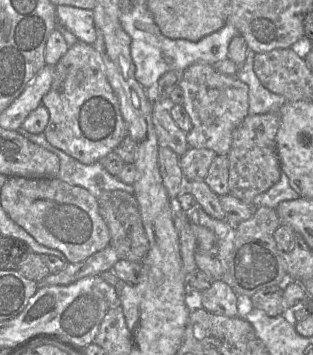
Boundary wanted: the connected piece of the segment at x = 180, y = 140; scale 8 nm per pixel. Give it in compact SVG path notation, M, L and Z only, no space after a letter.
M153 101L152 123L159 146L170 148L179 157L190 148L187 143L187 133L176 125L169 114L168 105Z

